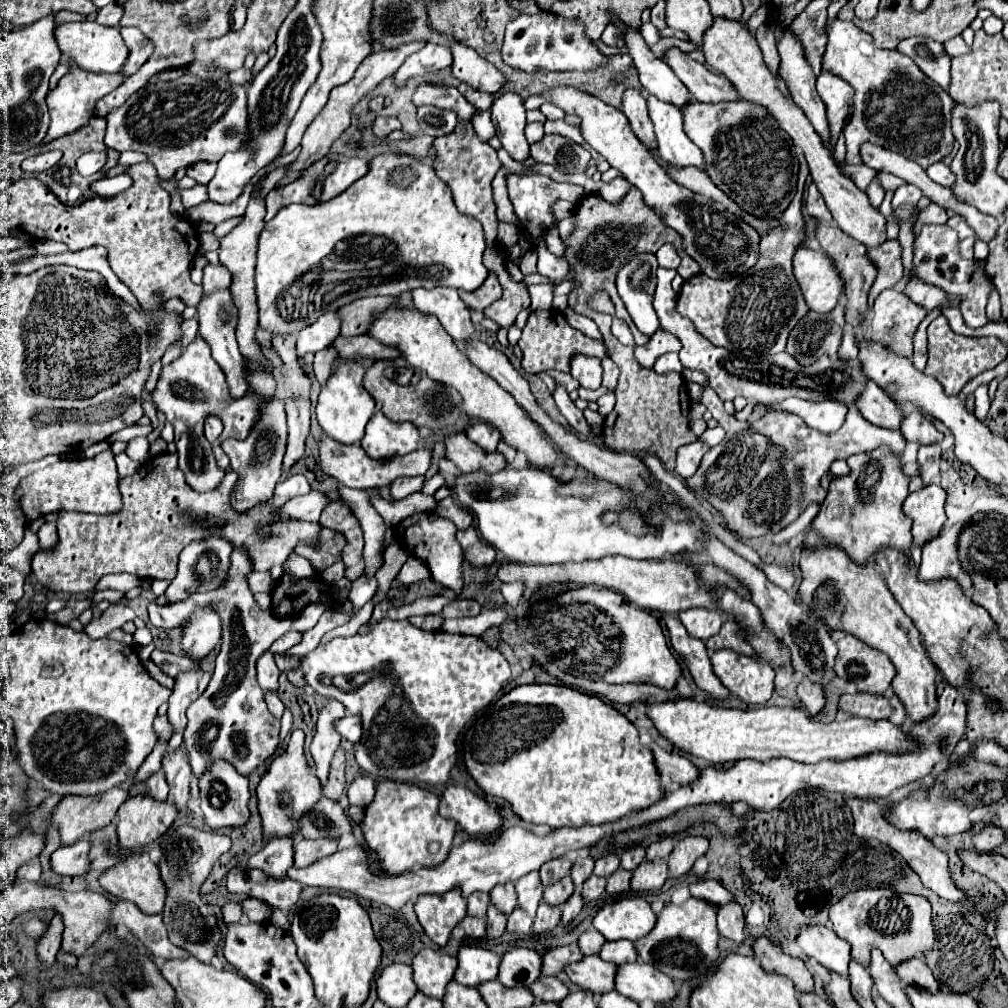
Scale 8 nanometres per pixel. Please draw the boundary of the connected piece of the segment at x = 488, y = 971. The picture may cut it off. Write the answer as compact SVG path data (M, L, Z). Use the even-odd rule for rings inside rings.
M462 945L458 951L458 969L454 973L454 981L478 987L486 981L494 981L498 977L498 965L502 957L484 947Z

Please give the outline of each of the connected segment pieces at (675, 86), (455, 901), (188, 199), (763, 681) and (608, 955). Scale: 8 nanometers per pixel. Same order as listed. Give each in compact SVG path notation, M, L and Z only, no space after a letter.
M612 17L610 23L620 31L620 37L634 61L634 67L640 77L640 85L654 97L668 101L676 107L684 107L690 101L690 91L684 87L684 83L670 71L670 67L654 57L646 41L642 39L638 29L630 29L624 21L618 21L618 17Z
M458 889L444 893L442 897L422 895L418 897L414 909L424 933L438 947L444 947L448 943L452 929L462 921L462 917L466 917L466 901Z
M196 185L192 189L182 189L180 197L182 197L182 204L186 209L186 207L194 207L194 205L208 201L208 191L206 191L206 185Z
M726 649L710 655L714 673L728 691L752 705L764 705L774 691L774 669L756 657L744 657Z
M622 939L622 941L606 941L602 951L600 951L600 957L604 961L616 963L616 965L638 961L638 953L636 953L634 943L626 941L626 939Z

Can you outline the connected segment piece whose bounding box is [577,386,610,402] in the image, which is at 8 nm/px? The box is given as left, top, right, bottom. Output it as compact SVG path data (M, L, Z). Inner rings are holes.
M604 386L599 387L596 390L585 389L583 387L578 388L579 398L586 401L596 402L600 396L609 392L610 390Z

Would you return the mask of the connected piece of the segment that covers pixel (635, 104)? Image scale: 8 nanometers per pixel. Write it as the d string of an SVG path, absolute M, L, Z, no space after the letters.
M634 87L626 89L622 93L622 113L628 117L632 131L636 133L636 137L650 149L656 147L656 139L654 139L654 131L652 131L652 121L648 117L648 109L646 109L646 99L642 97L642 93Z

